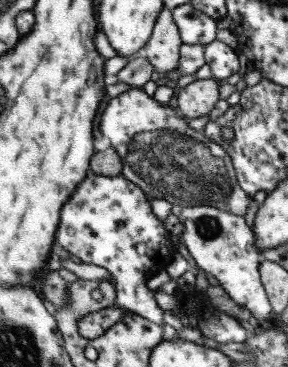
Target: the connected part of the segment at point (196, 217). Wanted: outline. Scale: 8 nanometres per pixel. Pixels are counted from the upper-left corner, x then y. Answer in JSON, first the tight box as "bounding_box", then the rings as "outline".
{"bounding_box":[177,205,271,319],"outline":[[[196,205],[183,207],[177,219],[188,255],[196,267],[216,279],[223,301],[233,301],[248,309],[252,317],[266,319],[271,305],[259,281],[260,252],[255,248],[252,231],[243,217],[214,206]]]}

